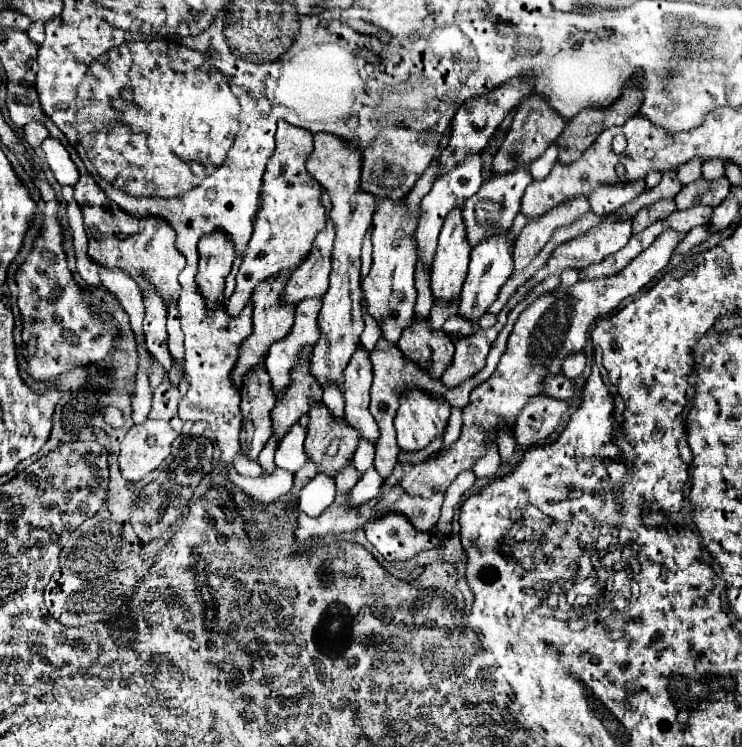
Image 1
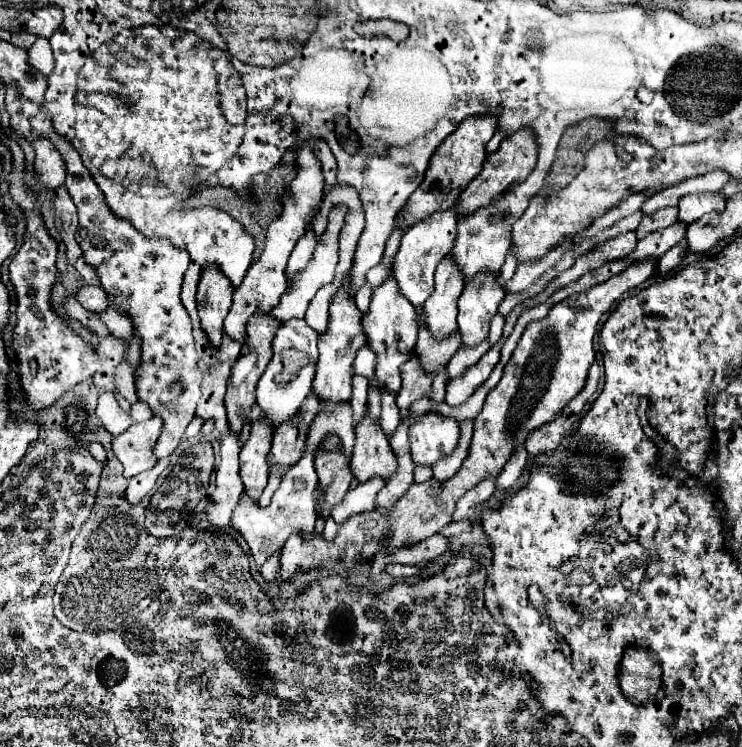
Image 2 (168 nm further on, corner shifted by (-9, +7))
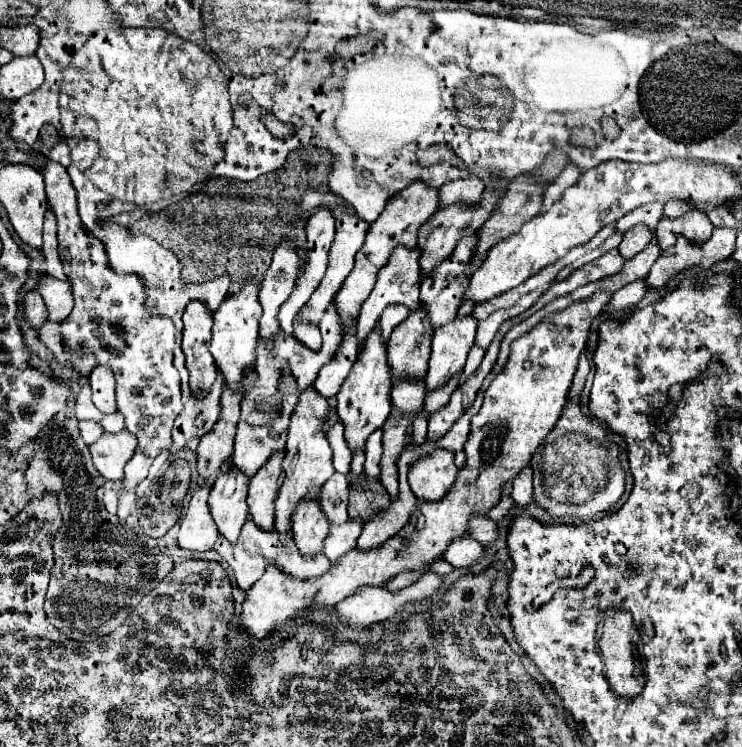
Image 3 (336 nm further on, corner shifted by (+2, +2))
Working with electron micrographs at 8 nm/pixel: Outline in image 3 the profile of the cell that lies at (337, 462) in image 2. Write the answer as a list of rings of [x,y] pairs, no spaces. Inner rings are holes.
[[[320,498],[312,504],[300,504],[296,516],[292,516],[292,532],[296,536],[296,546],[304,556],[314,556],[322,552],[322,542],[328,536],[330,522],[324,520],[324,510]]]

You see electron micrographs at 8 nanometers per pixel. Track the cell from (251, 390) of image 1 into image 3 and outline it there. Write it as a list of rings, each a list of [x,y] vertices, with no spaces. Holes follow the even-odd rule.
[[[228,468],[222,472],[208,498],[208,506],[212,518],[218,524],[218,530],[230,540],[236,542],[240,536],[240,528],[246,522],[248,504],[246,504],[246,490],[250,478],[244,472],[236,472],[236,468]]]

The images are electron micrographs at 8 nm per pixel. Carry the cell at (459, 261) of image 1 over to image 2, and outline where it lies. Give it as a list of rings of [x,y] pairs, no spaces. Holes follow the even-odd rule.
[[[443,259],[435,271],[435,291],[423,303],[419,321],[433,333],[437,341],[447,339],[457,331],[455,327],[455,303],[463,293],[463,279],[459,279],[459,267],[451,259]]]

